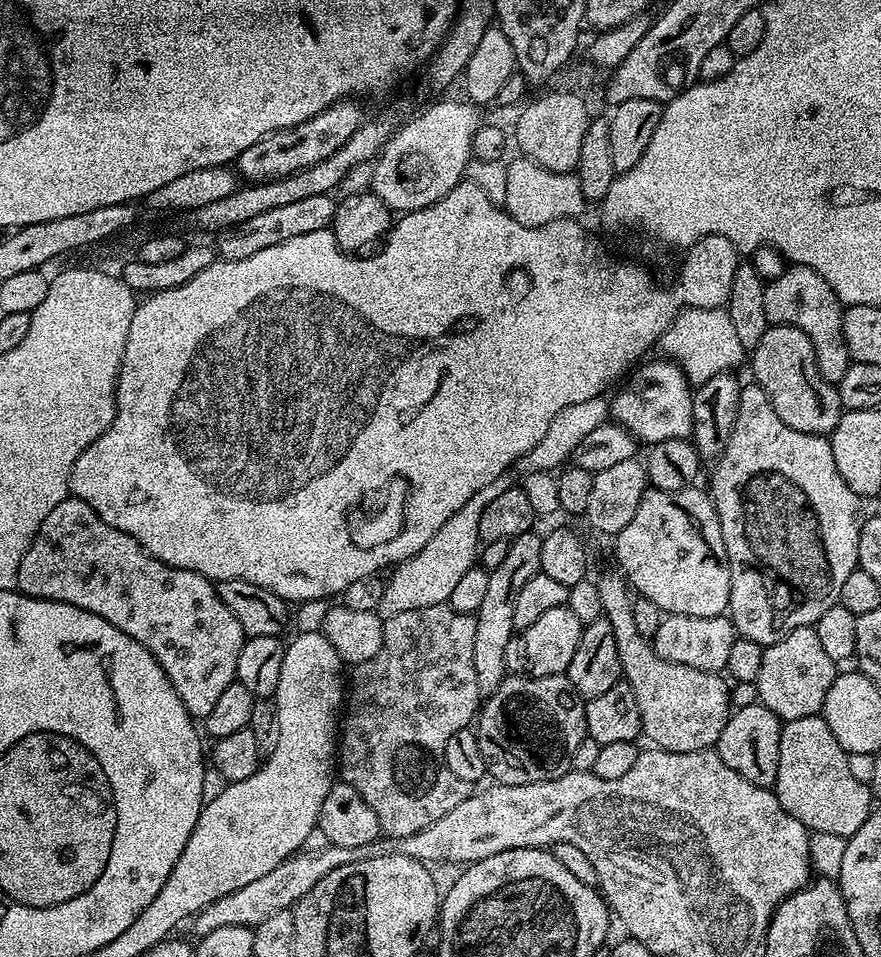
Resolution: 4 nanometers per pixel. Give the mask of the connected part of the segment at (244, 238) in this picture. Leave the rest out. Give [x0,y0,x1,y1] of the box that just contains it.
[215,195,337,260]

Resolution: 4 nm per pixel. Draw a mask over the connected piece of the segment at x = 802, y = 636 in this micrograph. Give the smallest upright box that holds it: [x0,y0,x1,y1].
[755,627,838,722]

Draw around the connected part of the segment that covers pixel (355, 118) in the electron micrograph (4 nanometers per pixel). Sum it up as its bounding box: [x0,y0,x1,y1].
[235,98,366,182]

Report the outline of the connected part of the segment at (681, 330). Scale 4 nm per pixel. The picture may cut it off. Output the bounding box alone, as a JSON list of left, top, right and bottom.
[658,307,746,386]

